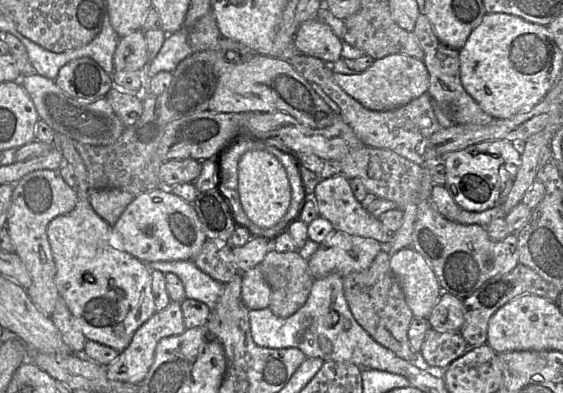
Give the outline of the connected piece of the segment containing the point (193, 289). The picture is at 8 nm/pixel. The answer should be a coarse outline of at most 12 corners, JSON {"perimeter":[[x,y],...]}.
{"perimeter":[[192,260],[145,264],[175,274],[185,297],[215,307],[225,284],[202,272]]}

